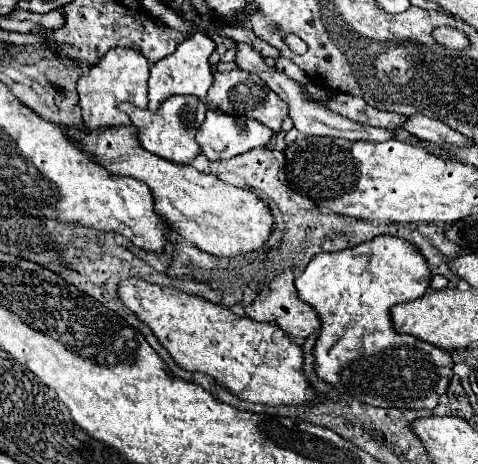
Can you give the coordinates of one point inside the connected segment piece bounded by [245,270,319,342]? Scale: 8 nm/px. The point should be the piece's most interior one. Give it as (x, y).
(278, 303)

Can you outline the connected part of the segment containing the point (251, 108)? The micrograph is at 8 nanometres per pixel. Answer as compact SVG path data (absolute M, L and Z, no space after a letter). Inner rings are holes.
M233 70L229 74L217 72L215 82L207 92L207 108L217 108L219 112L227 112L229 116L245 116L259 120L275 132L279 132L281 122L289 116L287 104L283 104L283 100L279 100L279 96L275 96L275 92L271 92L257 74L247 70Z

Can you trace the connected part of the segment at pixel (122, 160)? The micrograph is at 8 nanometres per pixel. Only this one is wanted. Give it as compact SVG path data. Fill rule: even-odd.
M133 126L107 128L105 132L83 132L83 140L77 140L85 152L91 152L99 164L109 172L121 176L133 176L143 180L153 190L155 212L163 216L177 234L193 242L199 250L219 258L247 256L265 246L275 230L275 218L269 206L257 198L251 190L237 188L221 182L211 174L201 174L193 166L179 166L163 160L145 148L137 140Z

